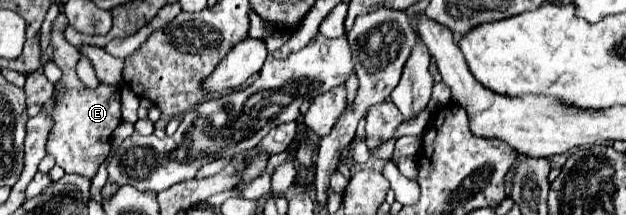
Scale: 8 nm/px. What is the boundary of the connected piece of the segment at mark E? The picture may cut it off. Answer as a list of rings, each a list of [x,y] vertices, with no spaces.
[[[57,16],[51,32],[51,44],[55,46],[53,62],[61,68],[63,78],[55,84],[55,108],[53,108],[53,130],[47,142],[47,154],[55,158],[55,162],[67,172],[92,179],[97,173],[99,164],[109,154],[109,138],[111,132],[121,122],[119,110],[119,88],[99,84],[97,88],[85,88],[76,74],[76,64],[80,58],[77,48],[65,42],[63,30],[67,26],[65,16]]]

